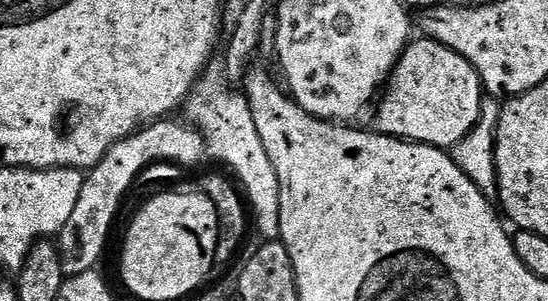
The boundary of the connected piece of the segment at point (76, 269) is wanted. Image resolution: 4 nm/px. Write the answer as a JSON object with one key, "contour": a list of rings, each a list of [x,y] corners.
{"contour":[[[176,119],[153,121],[137,129],[131,137],[118,142],[100,160],[99,165],[84,177],[82,195],[78,195],[78,207],[74,207],[66,227],[58,234],[58,248],[65,278],[90,273],[97,268],[96,264],[108,245],[112,224],[120,213],[120,204],[143,169],[148,169],[159,161],[169,161],[172,165],[196,165],[200,160],[205,160],[204,139],[200,130],[183,120],[172,120]]]}

